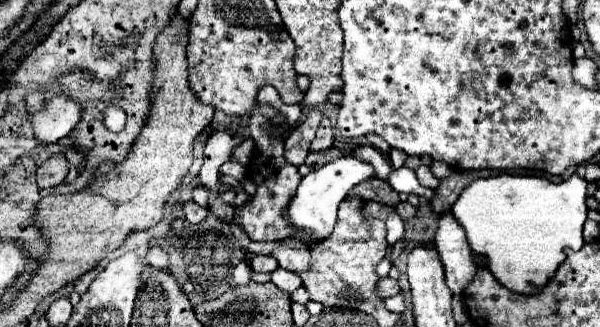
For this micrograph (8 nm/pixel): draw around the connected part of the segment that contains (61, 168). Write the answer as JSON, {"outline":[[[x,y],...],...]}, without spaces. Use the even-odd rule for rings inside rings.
{"outline":[[[54,154],[36,172],[36,184],[38,184],[38,188],[50,190],[50,188],[62,184],[64,178],[66,178],[66,174],[68,174],[68,170],[70,170],[70,164],[68,164],[66,156],[64,154]]]}

